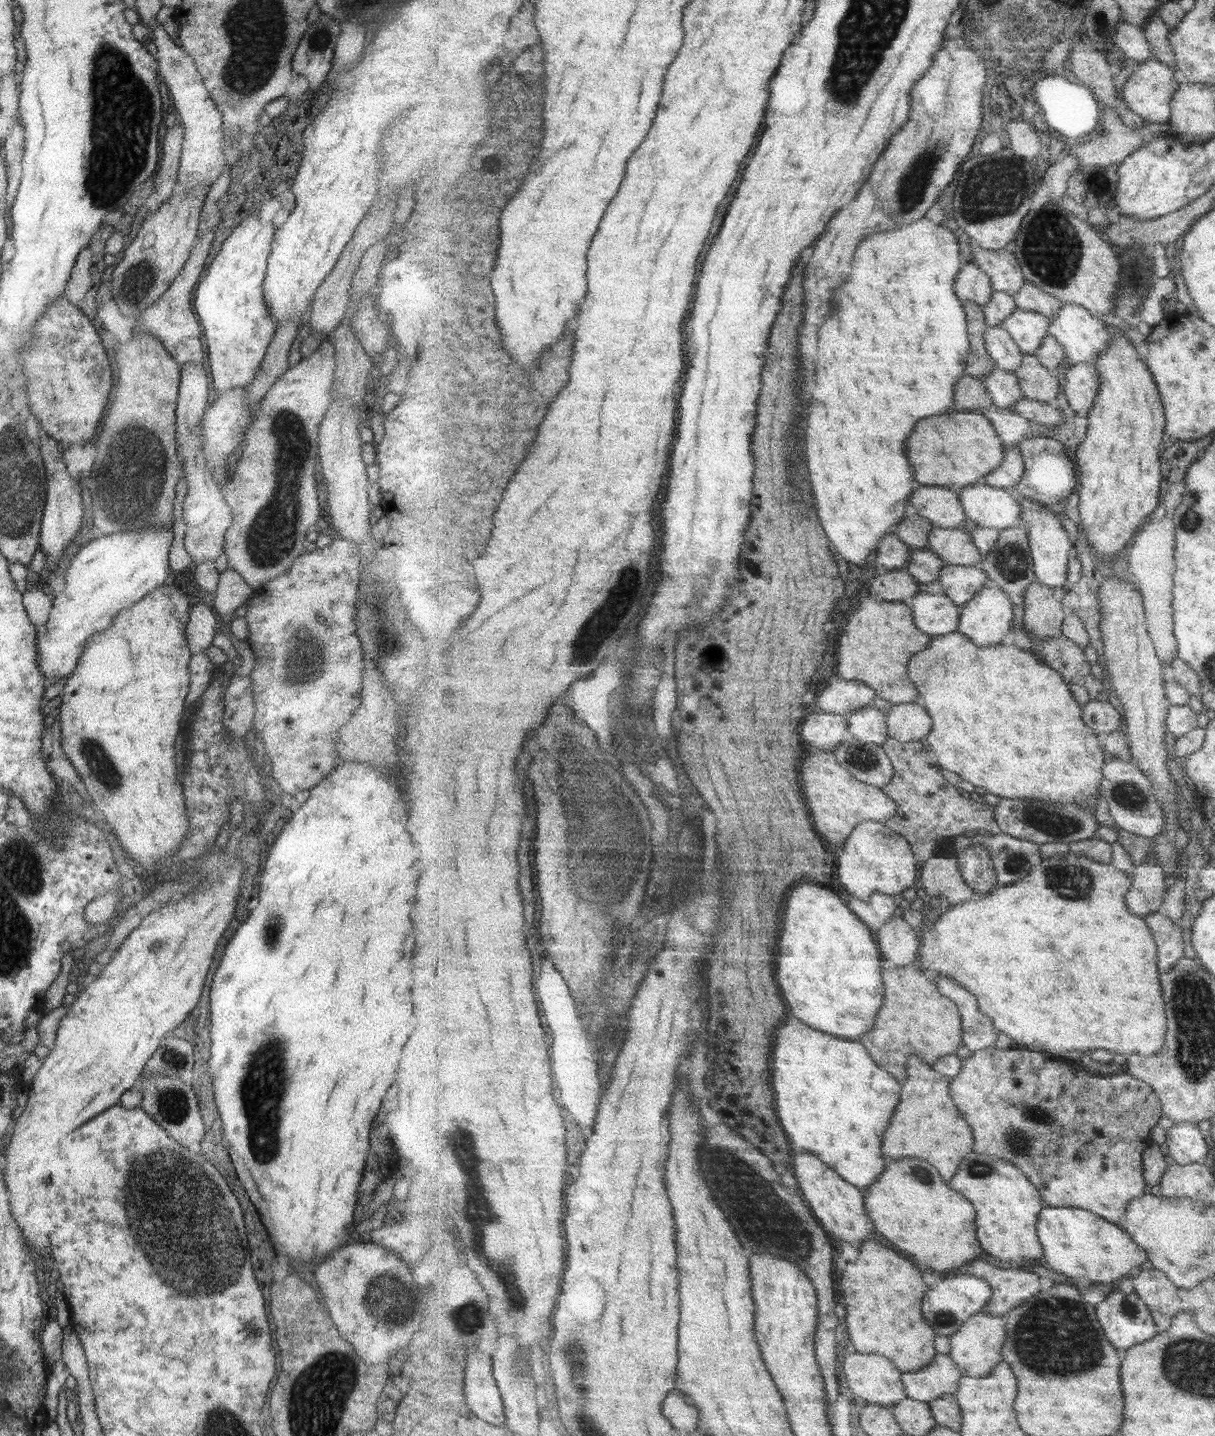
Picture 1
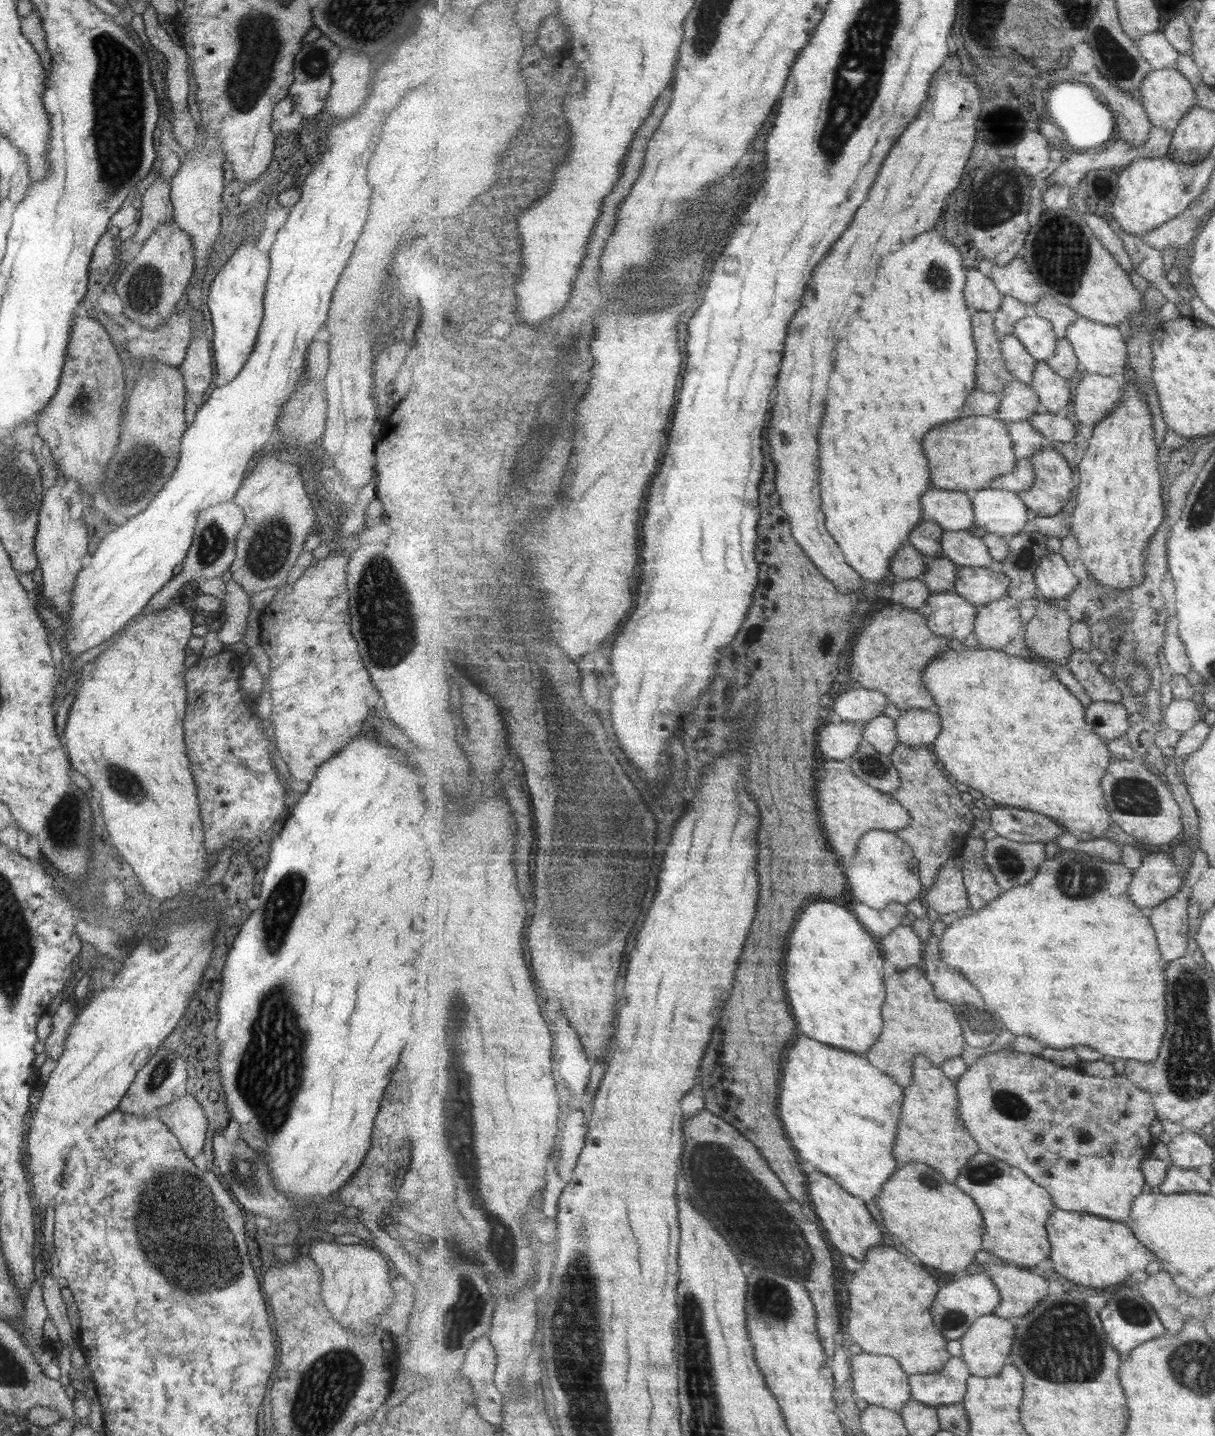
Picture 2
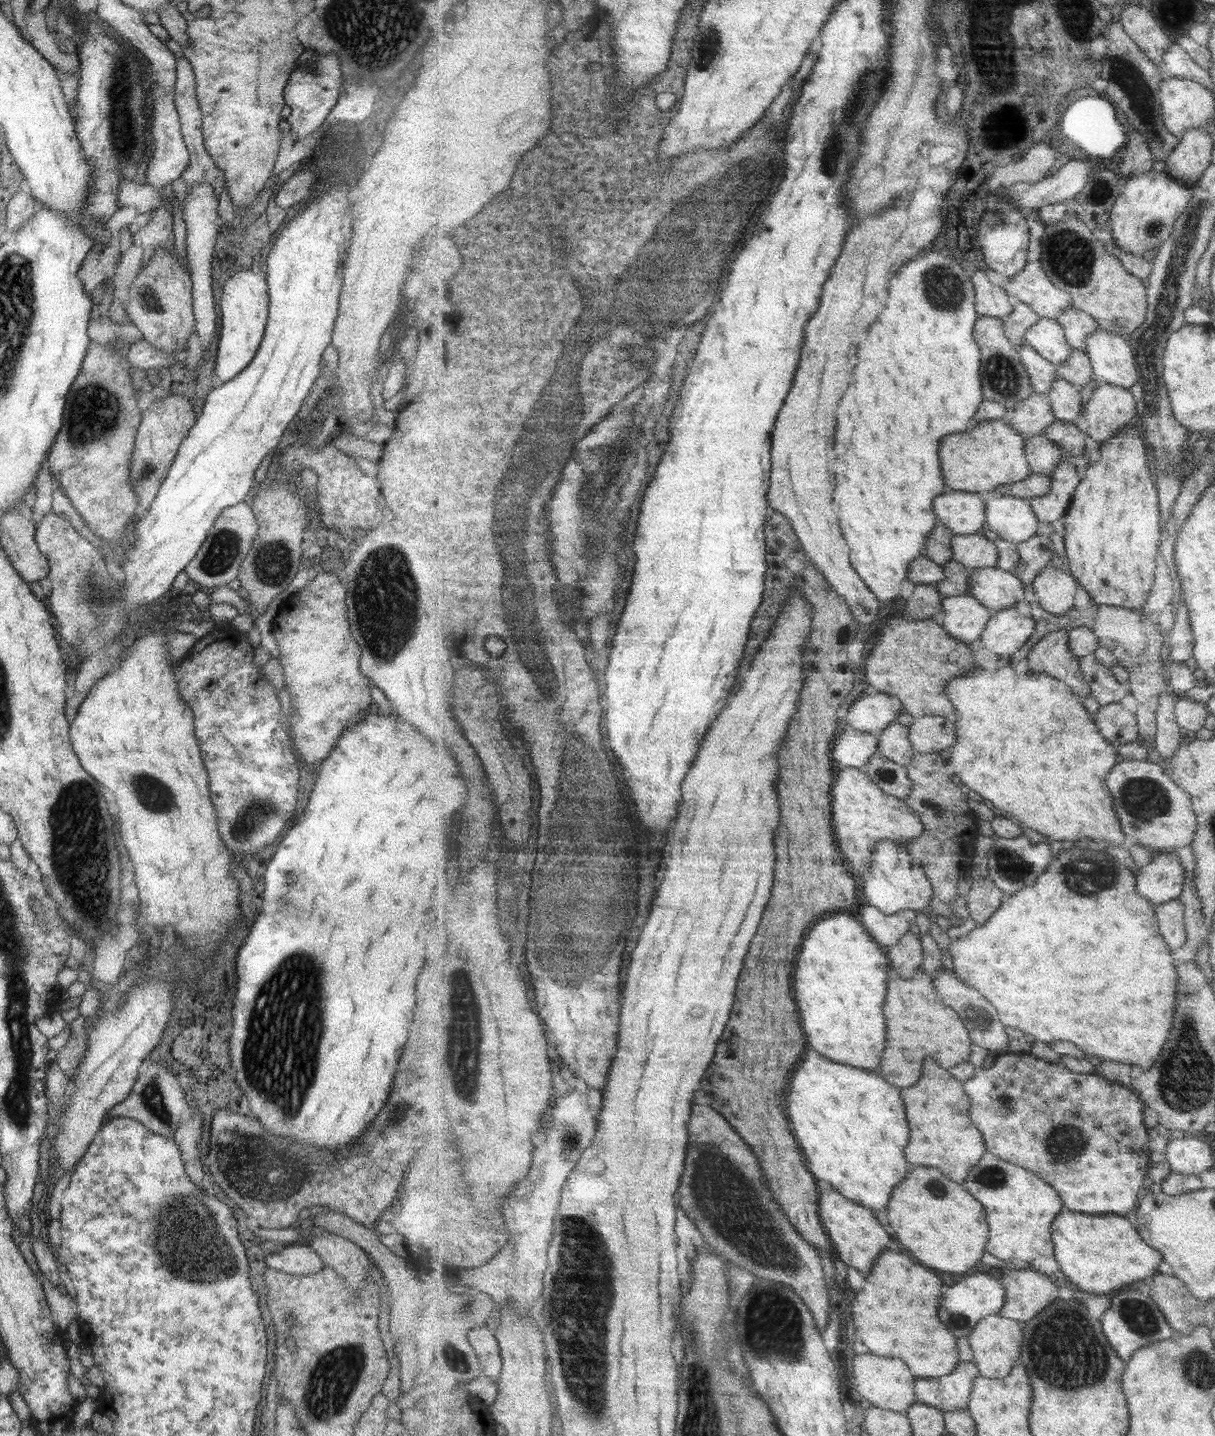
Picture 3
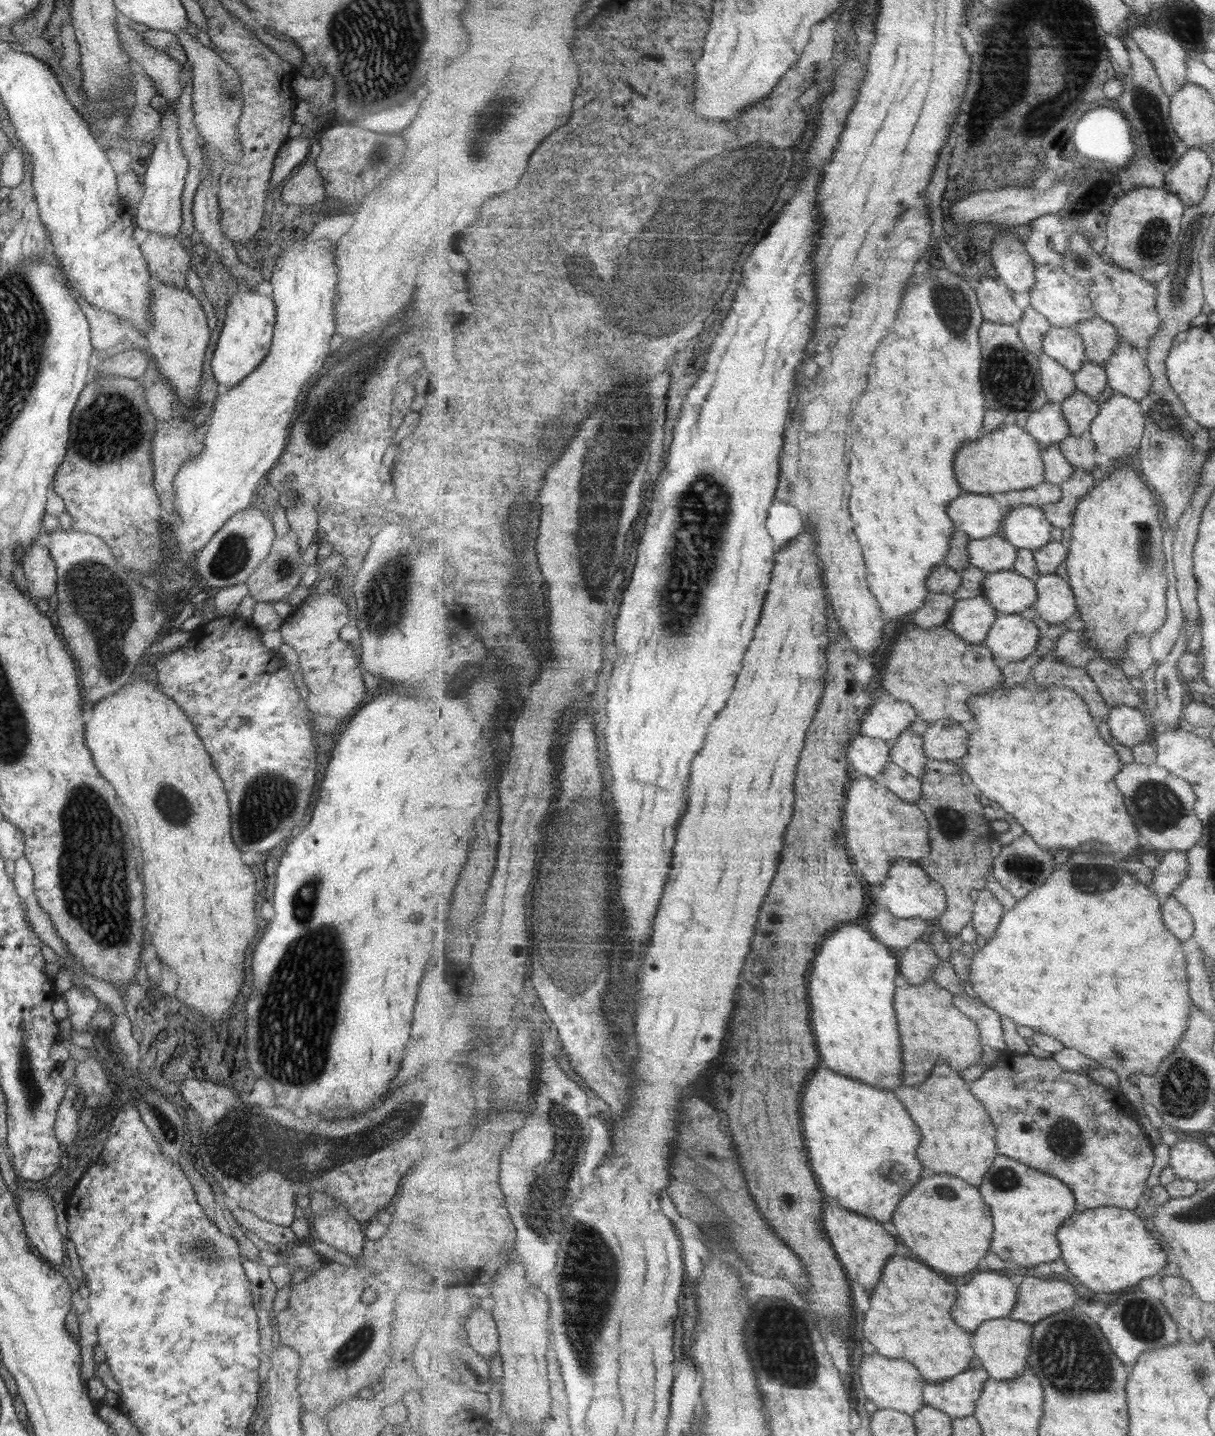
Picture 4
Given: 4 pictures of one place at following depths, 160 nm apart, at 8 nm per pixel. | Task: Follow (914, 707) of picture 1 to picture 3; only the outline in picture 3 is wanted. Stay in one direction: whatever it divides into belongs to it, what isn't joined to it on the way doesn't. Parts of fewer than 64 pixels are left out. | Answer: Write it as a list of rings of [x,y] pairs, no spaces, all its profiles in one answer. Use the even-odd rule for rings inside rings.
[[[929,715],[914,718],[909,728],[909,740],[915,752],[947,755],[957,741],[956,722],[949,717]]]

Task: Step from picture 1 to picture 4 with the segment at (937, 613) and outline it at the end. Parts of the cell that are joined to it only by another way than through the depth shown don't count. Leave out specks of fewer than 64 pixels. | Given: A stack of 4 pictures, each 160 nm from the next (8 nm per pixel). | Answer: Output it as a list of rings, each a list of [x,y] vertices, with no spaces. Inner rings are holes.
[[[985,594],[956,601],[949,618],[949,628],[966,642],[982,645],[1001,614]]]

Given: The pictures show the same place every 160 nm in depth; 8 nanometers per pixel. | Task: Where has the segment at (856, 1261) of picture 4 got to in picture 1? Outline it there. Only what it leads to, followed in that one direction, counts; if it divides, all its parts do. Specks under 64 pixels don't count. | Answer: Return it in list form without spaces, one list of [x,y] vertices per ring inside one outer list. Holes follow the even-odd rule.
[[[809,1151],[794,1152],[793,1155],[794,1170],[792,1172],[809,1206],[813,1207],[814,1214],[821,1220],[821,1226],[824,1226],[834,1239],[844,1240],[855,1248],[861,1248],[861,1244],[875,1232],[875,1224],[866,1210],[864,1192],[853,1183],[847,1182],[817,1155]]]

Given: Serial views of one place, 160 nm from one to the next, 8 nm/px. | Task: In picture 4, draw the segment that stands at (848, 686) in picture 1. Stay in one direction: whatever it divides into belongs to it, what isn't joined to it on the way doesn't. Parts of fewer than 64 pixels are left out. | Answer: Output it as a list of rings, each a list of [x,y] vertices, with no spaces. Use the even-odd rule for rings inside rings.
[[[882,695],[875,699],[870,710],[863,716],[863,721],[859,724],[859,734],[881,738],[892,744],[906,730],[910,730],[917,717],[917,711],[908,702]]]

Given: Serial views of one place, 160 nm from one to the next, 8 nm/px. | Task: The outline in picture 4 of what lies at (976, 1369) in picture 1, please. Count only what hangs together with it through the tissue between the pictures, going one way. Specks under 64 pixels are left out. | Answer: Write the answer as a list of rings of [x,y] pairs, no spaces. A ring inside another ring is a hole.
[[[1011,1317],[986,1320],[973,1335],[973,1346],[982,1368],[997,1380],[1017,1378],[1025,1372],[1029,1356],[1032,1356],[1032,1342],[1033,1326]]]

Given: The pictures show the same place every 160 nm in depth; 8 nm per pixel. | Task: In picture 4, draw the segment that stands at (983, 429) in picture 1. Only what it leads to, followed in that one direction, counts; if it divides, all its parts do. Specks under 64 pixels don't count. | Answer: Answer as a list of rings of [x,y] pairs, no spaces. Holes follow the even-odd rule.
[[[1005,424],[991,434],[981,433],[977,440],[961,447],[956,458],[956,477],[963,491],[982,495],[1035,488],[1046,481],[1042,449],[1026,427]]]

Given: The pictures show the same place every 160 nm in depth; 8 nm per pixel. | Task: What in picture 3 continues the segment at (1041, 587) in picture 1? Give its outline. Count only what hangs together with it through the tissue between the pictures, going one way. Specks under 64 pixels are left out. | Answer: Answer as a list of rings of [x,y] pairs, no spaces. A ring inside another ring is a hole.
[[[1069,631],[1045,634],[1030,650],[1027,658],[1029,671],[1044,673],[1066,682],[1082,698],[1092,696],[1092,688],[1080,670],[1080,657],[1069,646]]]

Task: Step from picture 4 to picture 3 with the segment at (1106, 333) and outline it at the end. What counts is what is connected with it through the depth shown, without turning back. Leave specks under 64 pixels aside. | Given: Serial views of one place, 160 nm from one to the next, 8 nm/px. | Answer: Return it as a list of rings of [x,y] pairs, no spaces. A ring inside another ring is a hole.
[[[1077,308],[1066,310],[1057,320],[1064,328],[1065,334],[1073,349],[1088,350],[1088,338],[1096,330],[1100,329],[1100,324],[1093,315],[1087,314]]]

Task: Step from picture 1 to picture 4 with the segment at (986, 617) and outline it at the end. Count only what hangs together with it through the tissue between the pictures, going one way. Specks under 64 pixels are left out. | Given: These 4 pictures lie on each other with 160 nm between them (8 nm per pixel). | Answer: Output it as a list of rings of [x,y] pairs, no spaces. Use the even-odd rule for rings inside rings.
[[[999,614],[984,645],[992,650],[995,657],[1019,662],[1020,660],[1025,660],[1037,650],[1039,645],[1039,628],[1033,620],[1025,620],[1023,616]]]

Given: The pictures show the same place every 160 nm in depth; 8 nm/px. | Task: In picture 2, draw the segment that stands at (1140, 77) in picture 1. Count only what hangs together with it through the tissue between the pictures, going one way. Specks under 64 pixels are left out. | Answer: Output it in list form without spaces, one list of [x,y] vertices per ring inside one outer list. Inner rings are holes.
[[[1175,68],[1152,69],[1141,85],[1142,98],[1139,98],[1151,123],[1158,128],[1174,132],[1187,113],[1197,106],[1197,92],[1193,86],[1194,84],[1189,82],[1180,70]]]

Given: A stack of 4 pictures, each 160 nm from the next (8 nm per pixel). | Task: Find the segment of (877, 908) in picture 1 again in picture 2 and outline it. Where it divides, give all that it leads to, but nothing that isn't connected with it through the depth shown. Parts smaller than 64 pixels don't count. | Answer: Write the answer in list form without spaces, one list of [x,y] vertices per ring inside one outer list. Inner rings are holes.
[[[892,902],[883,910],[871,908],[865,903],[859,903],[853,907],[854,914],[873,936],[887,936],[895,927],[907,923],[908,908],[906,905]]]

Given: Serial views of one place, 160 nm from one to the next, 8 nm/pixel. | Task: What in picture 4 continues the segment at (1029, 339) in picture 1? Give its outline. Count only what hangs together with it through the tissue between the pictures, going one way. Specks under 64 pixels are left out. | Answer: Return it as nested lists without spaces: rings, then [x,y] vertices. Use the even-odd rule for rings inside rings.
[[[1052,326],[1051,330],[1044,334],[1044,353],[1056,358],[1067,370],[1074,373],[1084,368],[1084,363],[1087,361],[1084,340],[1075,328]]]

